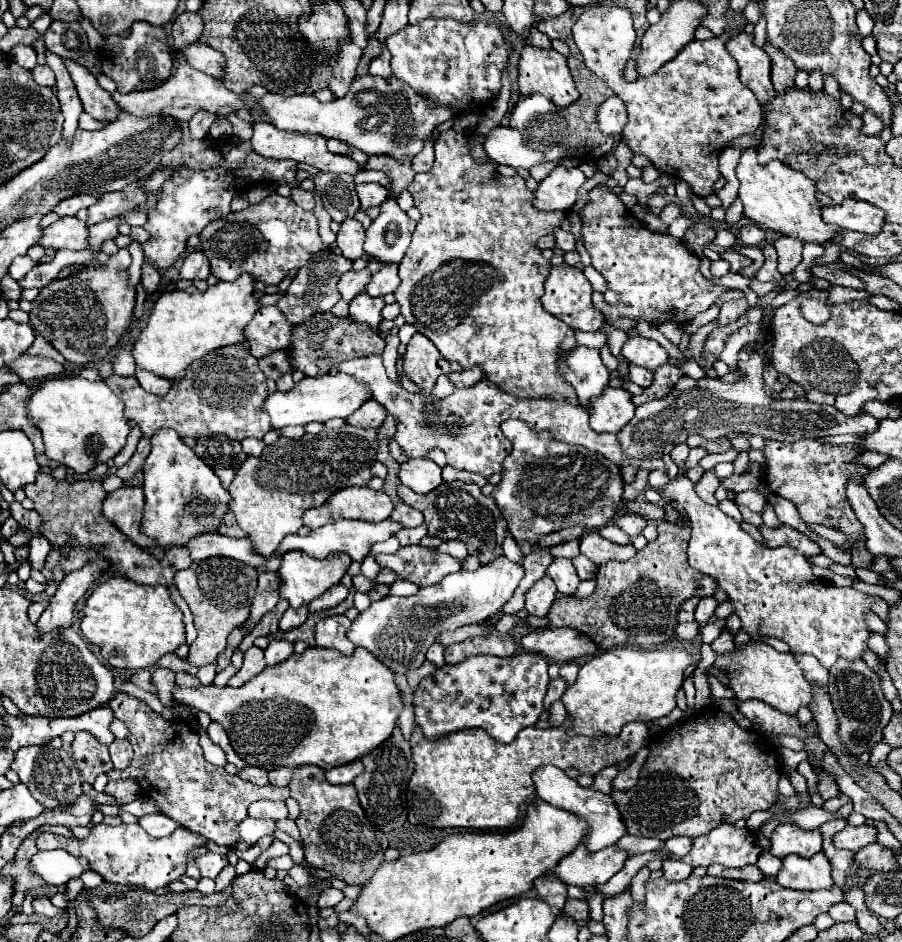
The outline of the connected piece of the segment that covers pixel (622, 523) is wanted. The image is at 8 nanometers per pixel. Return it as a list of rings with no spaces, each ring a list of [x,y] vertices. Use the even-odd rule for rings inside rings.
[[[630,513],[630,515],[616,515],[612,519],[614,525],[618,525],[624,533],[628,533],[630,537],[638,537],[642,533],[642,529],[646,527],[646,521],[642,517],[638,517],[636,513]]]

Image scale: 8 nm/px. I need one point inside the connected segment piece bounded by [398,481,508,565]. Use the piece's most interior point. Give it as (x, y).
(461, 511)

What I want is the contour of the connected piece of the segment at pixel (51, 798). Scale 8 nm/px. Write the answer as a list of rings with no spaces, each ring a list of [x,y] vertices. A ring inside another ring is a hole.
[[[52,745],[22,747],[16,751],[16,755],[14,755],[10,769],[14,769],[18,773],[20,781],[24,785],[28,785],[32,795],[48,809],[72,805],[78,799],[78,795],[82,793],[82,775],[76,769],[72,755],[66,753],[64,749],[54,749]],[[16,755],[18,755],[18,759],[16,759]]]

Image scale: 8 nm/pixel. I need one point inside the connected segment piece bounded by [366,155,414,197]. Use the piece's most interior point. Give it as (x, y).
(400, 173)

